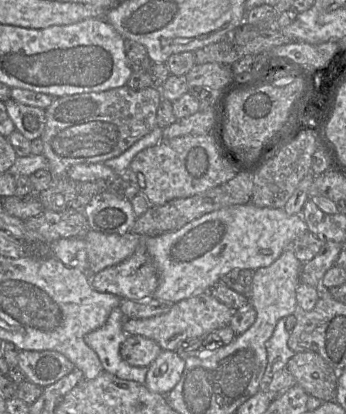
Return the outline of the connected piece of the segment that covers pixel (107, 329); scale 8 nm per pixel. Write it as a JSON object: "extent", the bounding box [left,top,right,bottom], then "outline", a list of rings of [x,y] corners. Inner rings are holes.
{"extent":[84,308,147,384],"outline":[[[114,308],[106,323],[101,328],[87,333],[84,341],[96,352],[105,372],[120,379],[145,384],[147,368],[129,365],[120,354],[121,344],[128,336],[123,330],[125,319],[120,308]]]}

